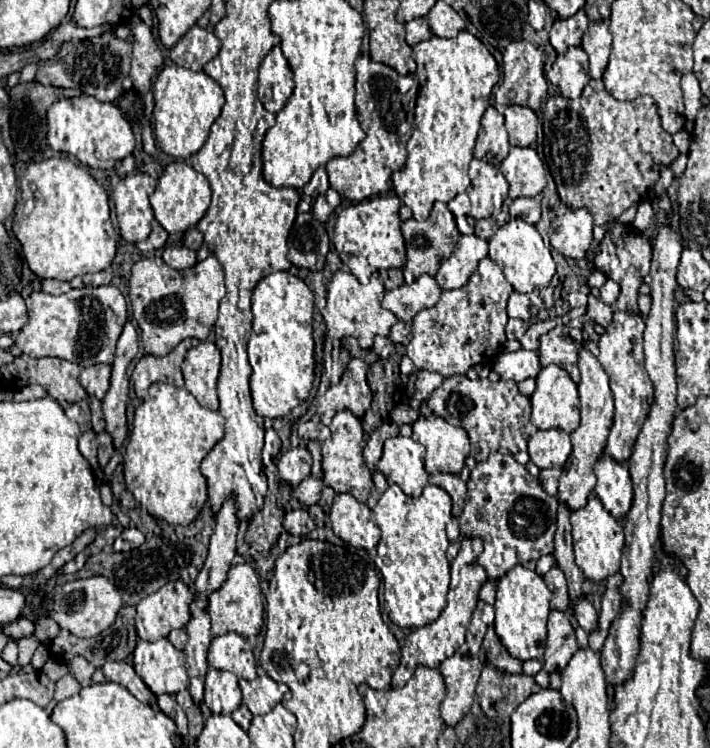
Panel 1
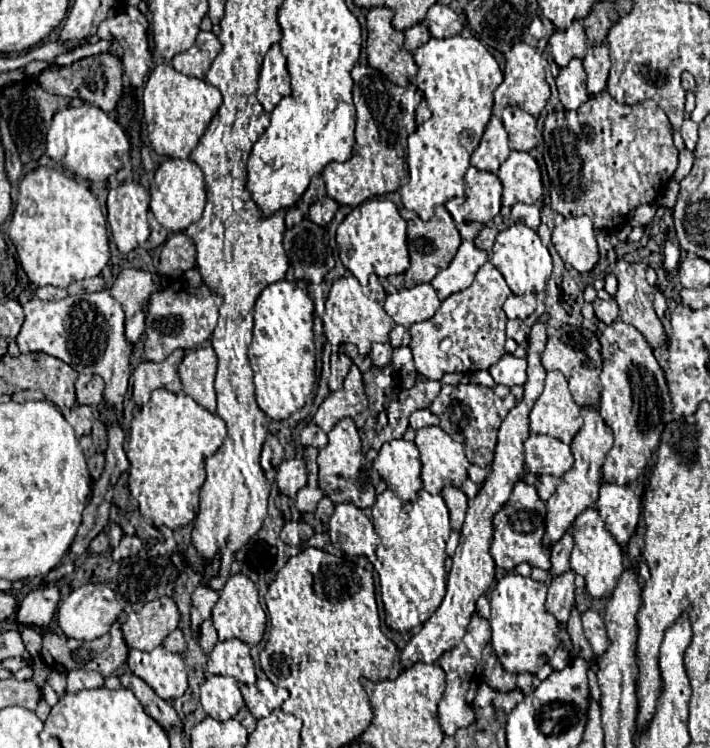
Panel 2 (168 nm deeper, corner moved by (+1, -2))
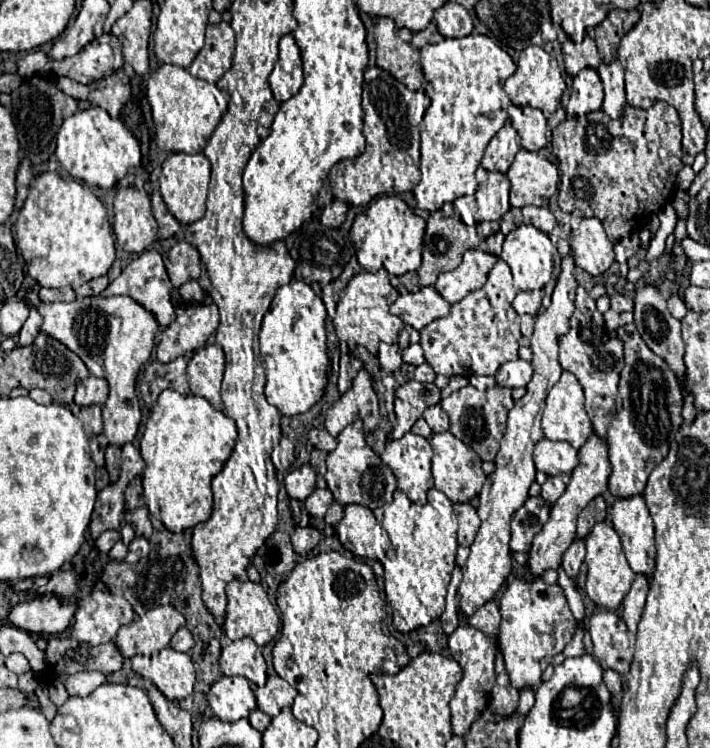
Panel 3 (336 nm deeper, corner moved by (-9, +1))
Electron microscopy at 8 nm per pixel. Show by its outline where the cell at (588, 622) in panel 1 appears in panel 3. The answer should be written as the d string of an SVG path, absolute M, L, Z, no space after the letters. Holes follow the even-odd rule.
M599 611L591 617L587 629L593 639L593 655L601 667L627 673L633 661L633 645L623 619L613 611Z

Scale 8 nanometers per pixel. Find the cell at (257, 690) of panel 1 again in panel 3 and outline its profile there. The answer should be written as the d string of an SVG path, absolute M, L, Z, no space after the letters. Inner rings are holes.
M277 673L267 677L267 683L263 687L251 685L255 697L257 697L257 707L267 713L269 717L275 717L283 707L293 705L293 699L297 697L295 687L291 687L285 679L281 679Z

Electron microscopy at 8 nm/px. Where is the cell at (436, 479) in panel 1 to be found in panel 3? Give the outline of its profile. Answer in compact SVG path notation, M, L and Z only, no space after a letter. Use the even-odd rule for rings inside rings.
M459 503L453 505L453 511L459 521L459 531L457 531L457 541L463 547L469 547L475 539L475 533L479 529L479 517L477 511L471 507L471 503Z

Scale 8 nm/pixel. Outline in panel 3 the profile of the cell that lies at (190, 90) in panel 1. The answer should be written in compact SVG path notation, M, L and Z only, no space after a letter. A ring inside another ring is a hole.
M161 65L147 81L147 101L155 123L155 143L169 153L201 153L227 111L229 93L219 91L203 79L191 77L187 69L177 65Z

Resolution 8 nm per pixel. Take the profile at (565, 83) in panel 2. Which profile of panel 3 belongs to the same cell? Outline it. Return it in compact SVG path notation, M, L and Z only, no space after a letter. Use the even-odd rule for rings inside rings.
M583 69L573 79L571 99L567 105L567 117L587 115L591 111L601 109L603 105L603 83L595 69Z

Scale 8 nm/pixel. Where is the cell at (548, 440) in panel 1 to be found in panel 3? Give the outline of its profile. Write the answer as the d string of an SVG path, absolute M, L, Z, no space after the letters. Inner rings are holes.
M541 439L535 445L533 461L535 467L545 475L571 473L579 463L577 449L573 449L567 441L549 441L549 439Z

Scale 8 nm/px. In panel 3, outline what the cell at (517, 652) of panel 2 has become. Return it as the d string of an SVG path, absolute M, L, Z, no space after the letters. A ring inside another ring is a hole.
M515 579L507 585L501 597L501 625L499 625L499 651L503 653L505 669L515 689L537 689L541 673L551 659L563 651L573 639L575 617L567 605L565 593L559 585L547 585L543 579Z

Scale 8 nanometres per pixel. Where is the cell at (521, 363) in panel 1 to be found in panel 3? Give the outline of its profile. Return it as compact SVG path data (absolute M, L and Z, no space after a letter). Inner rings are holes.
M515 359L515 361L507 361L499 367L499 371L495 373L495 383L499 387L525 387L531 381L531 363L523 361L523 359Z

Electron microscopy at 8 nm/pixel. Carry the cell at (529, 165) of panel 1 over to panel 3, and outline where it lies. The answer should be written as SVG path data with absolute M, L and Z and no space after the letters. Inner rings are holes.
M521 149L511 163L507 177L511 181L511 207L547 207L549 199L557 191L559 185L559 171L557 167L539 157L537 153Z

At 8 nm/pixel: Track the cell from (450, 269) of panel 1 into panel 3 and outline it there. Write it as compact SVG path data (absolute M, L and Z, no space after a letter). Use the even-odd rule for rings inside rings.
M469 249L457 269L439 275L435 289L447 303L461 301L467 293L481 289L487 281L487 273L495 265L497 257L479 249Z

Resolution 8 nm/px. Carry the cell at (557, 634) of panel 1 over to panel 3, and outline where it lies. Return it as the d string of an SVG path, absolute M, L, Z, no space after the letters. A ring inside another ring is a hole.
M575 539L571 543L571 547L565 551L561 567L567 571L567 575L571 579L575 579L575 575L579 573L581 563L583 563L583 559L585 559L585 539Z

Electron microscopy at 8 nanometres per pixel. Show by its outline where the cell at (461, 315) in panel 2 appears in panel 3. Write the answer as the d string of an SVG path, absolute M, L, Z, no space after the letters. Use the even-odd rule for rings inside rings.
M497 259L489 271L487 283L471 291L465 299L451 305L451 313L443 319L435 319L421 329L421 347L427 363L435 373L445 377L453 375L495 375L499 365L517 357L519 349L519 315L511 307L517 291L513 287L511 269L503 259Z

